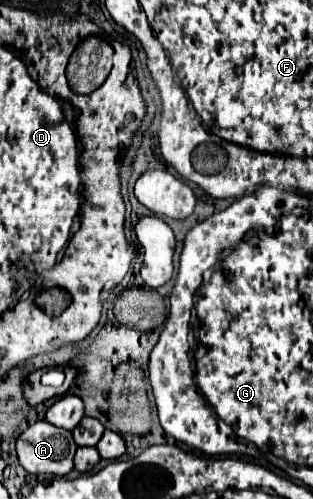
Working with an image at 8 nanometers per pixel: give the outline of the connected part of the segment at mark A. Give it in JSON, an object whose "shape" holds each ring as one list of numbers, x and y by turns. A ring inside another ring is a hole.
{"shape":[[38,420,30,424,16,440,16,454,22,468,30,474,52,474,52,476,66,476,74,468,74,452,76,444,70,430,62,430,46,420]]}

